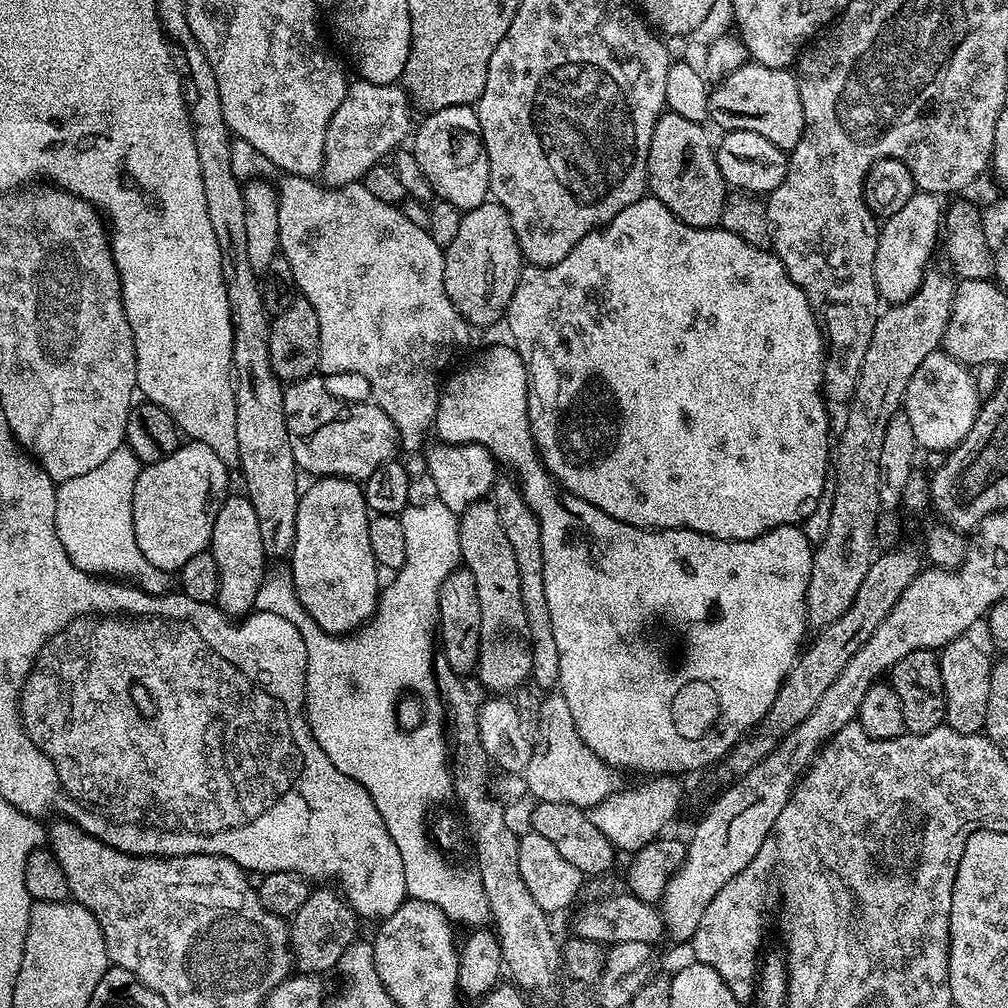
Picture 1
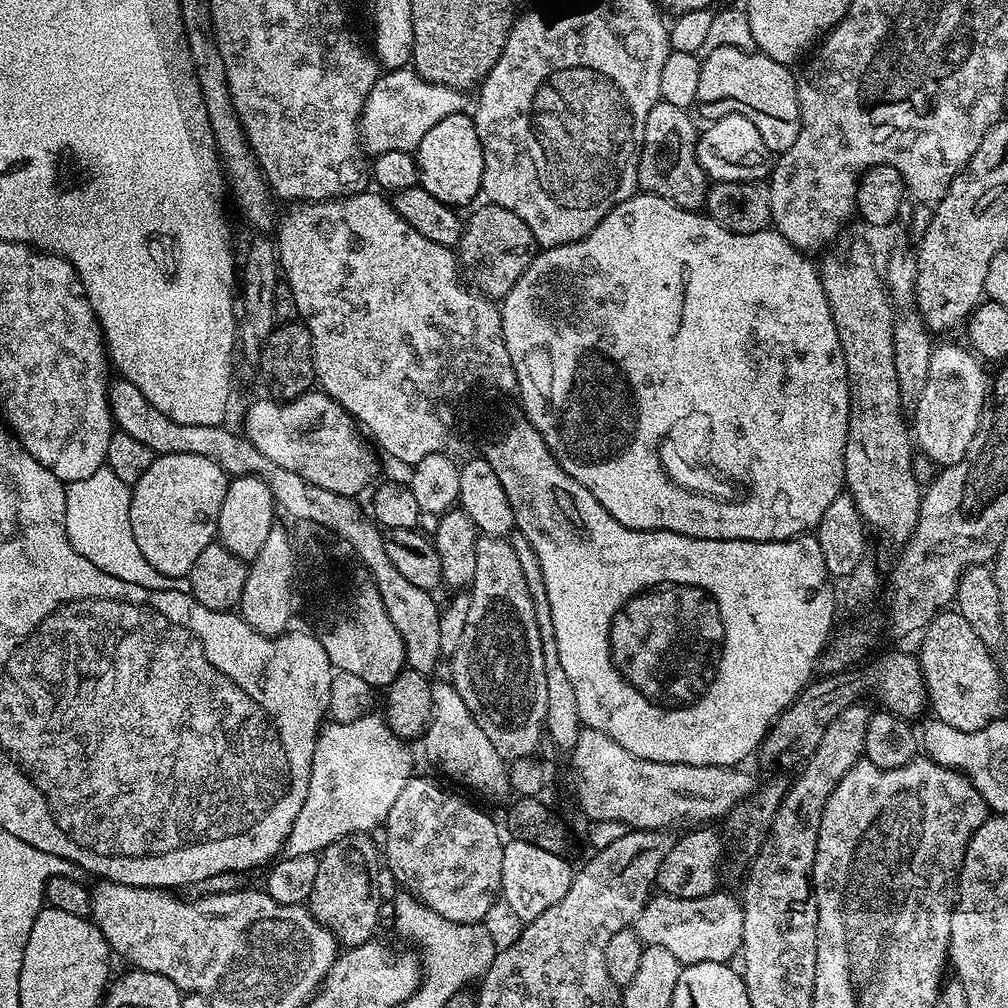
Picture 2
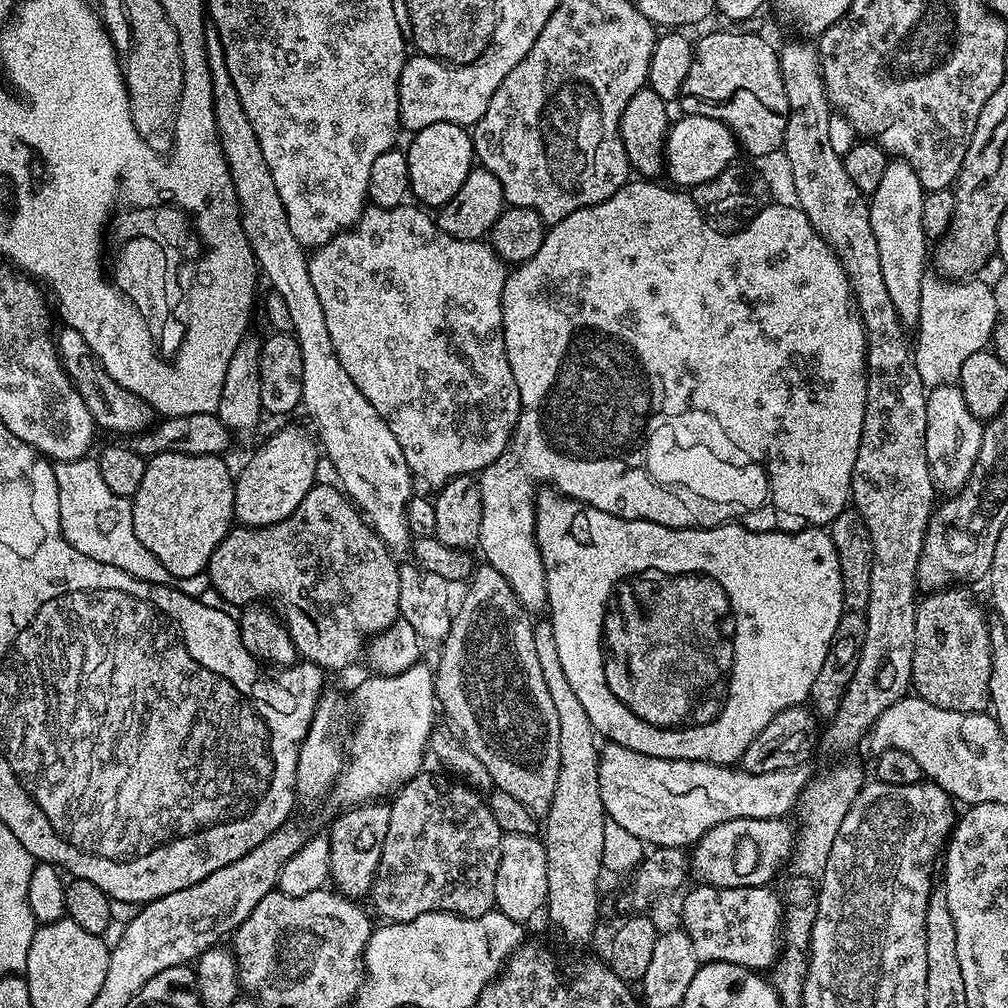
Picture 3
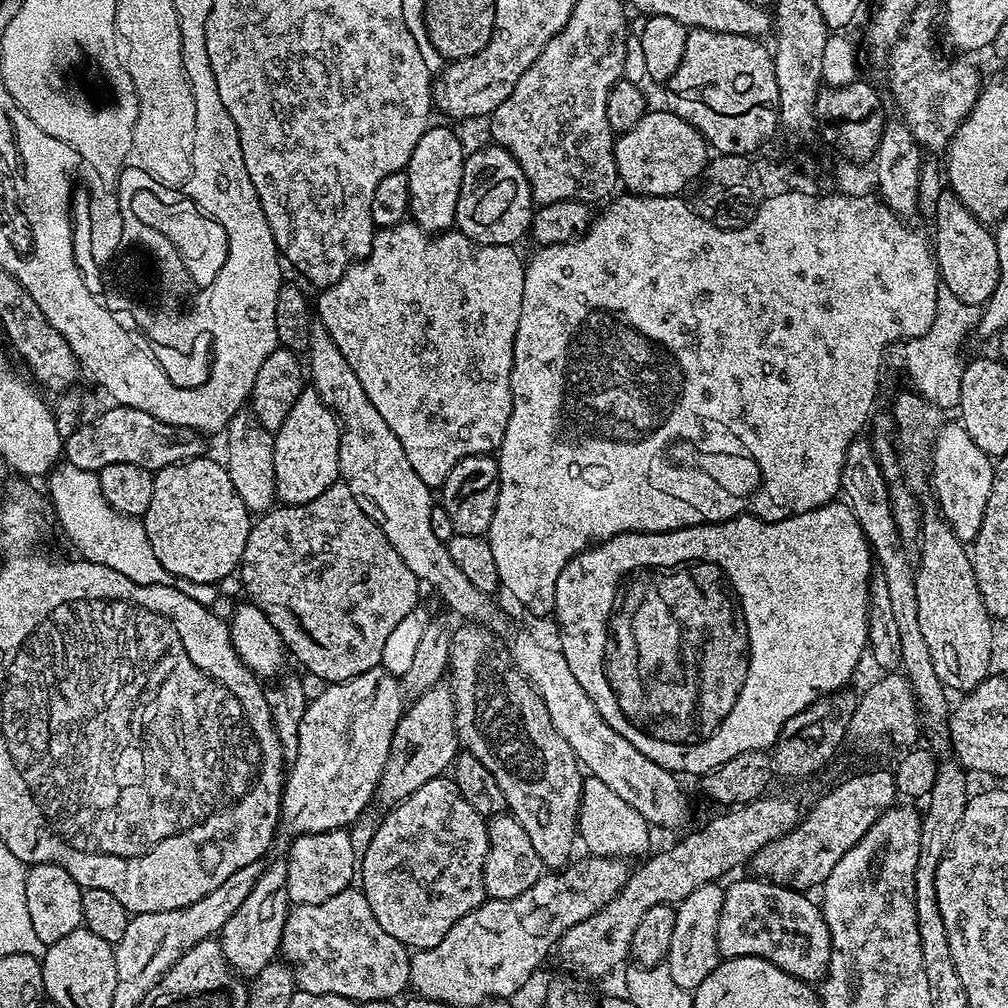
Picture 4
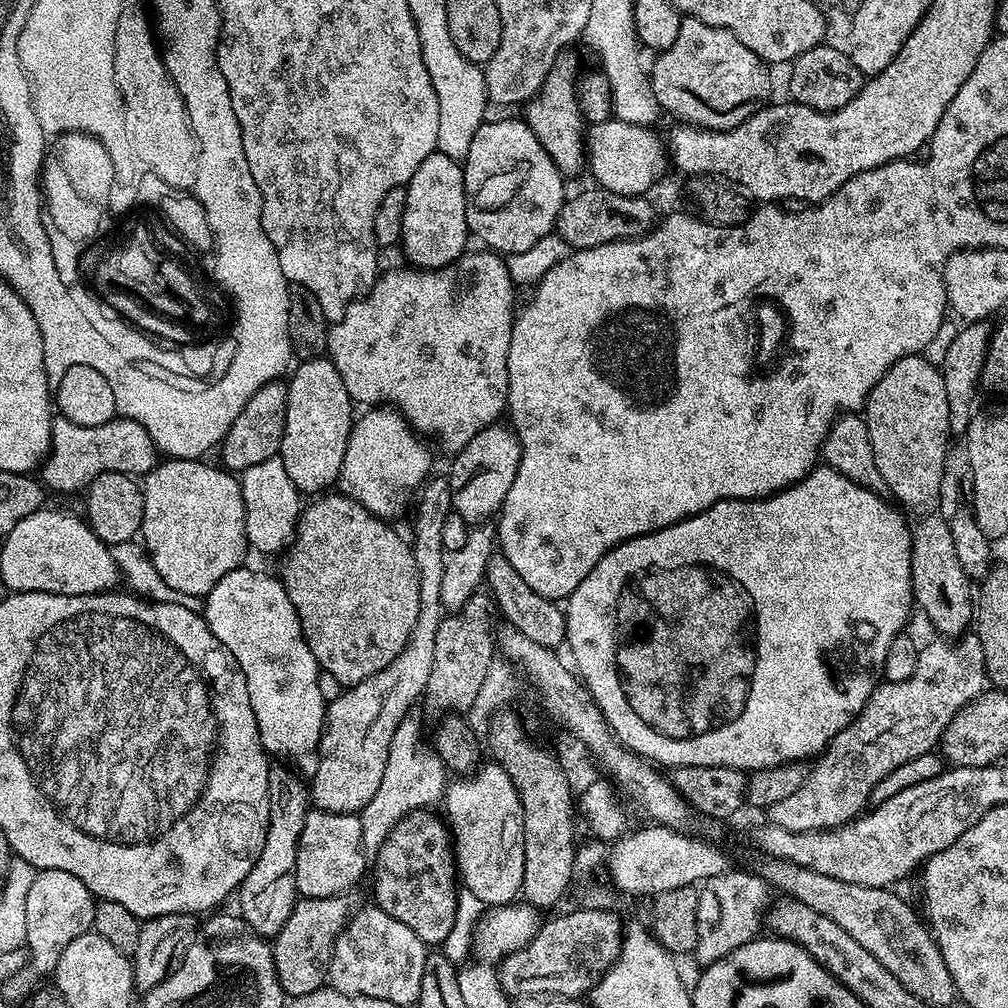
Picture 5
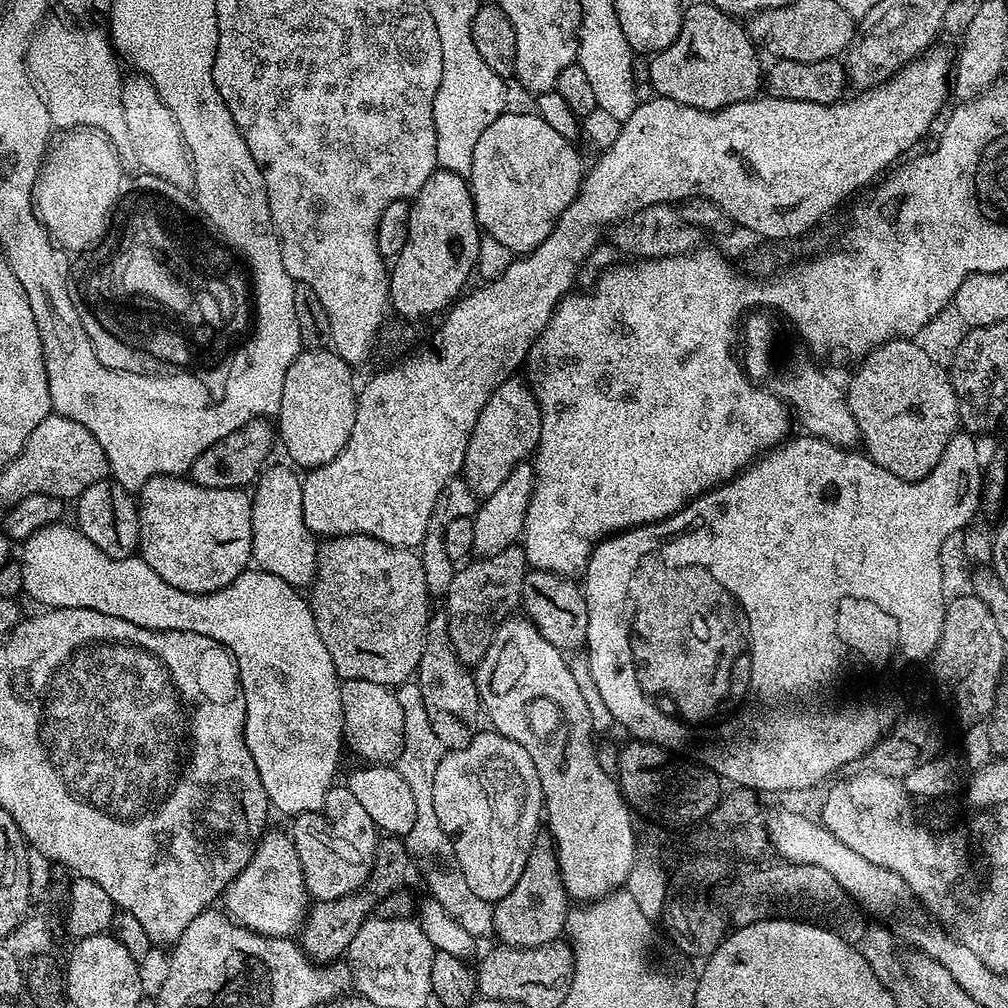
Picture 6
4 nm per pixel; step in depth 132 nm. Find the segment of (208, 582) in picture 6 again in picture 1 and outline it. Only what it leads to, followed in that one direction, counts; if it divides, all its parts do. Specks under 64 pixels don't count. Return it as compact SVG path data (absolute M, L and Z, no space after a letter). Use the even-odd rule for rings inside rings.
M195 442L181 443L180 447L174 449L166 458L141 467L138 482L134 482L134 538L138 538L138 550L142 550L142 554L146 554L146 562L150 562L150 566L158 566L158 570L176 574L179 573L182 566L186 566L186 562L190 562L190 558L194 558L194 554L209 551L214 530L214 518L218 518L218 510L222 506L222 502L230 495L228 472L230 472L229 465L224 464L222 458L218 458L218 454L214 454L214 450L210 450L210 446Z

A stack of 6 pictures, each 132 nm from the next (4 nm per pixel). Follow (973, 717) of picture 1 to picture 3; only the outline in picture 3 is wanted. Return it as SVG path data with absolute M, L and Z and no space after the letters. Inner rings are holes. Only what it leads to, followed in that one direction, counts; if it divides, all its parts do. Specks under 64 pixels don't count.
M949 586L933 591L919 601L914 622L914 662L912 663L912 688L915 695L942 710L983 712L989 707L988 691L992 677L992 647L988 633L989 617L984 617L980 604L964 586Z

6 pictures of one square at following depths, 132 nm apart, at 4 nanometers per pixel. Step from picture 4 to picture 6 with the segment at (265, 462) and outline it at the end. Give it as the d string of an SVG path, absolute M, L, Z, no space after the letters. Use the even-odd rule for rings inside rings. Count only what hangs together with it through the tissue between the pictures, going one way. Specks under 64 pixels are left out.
M287 463L274 464L265 467L250 492L252 560L259 571L278 574L282 582L290 582L295 588L304 590L315 580L320 566L318 540L306 526L306 518L302 518L304 482L301 473Z

